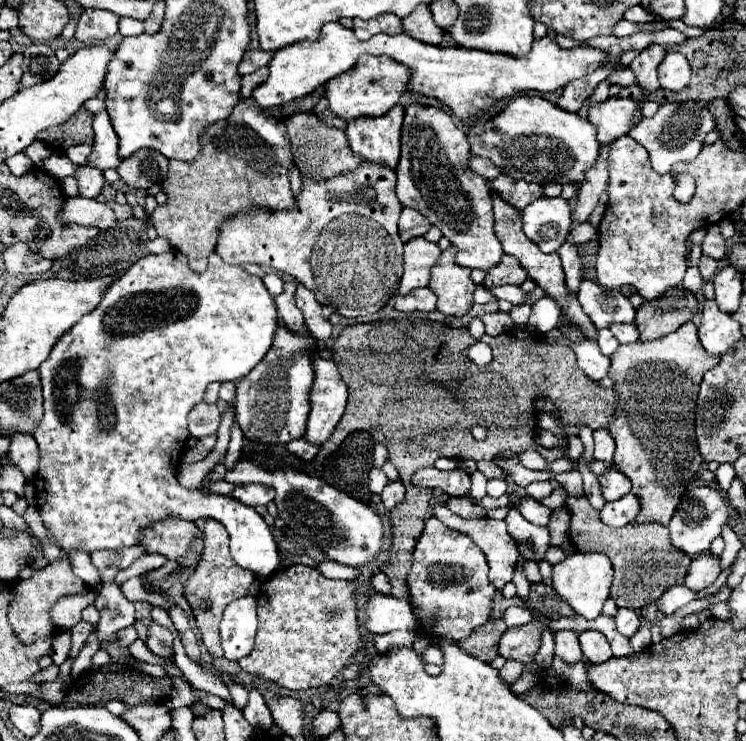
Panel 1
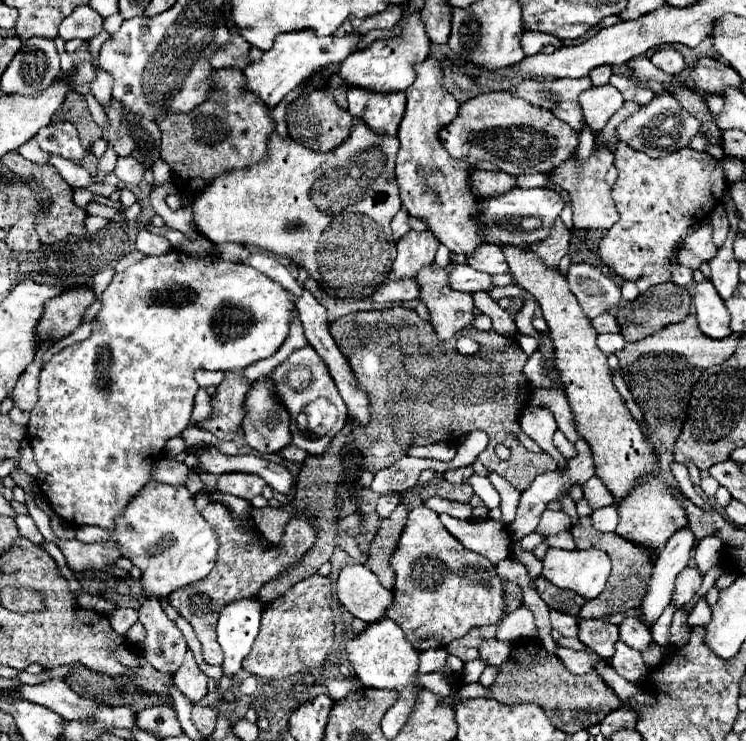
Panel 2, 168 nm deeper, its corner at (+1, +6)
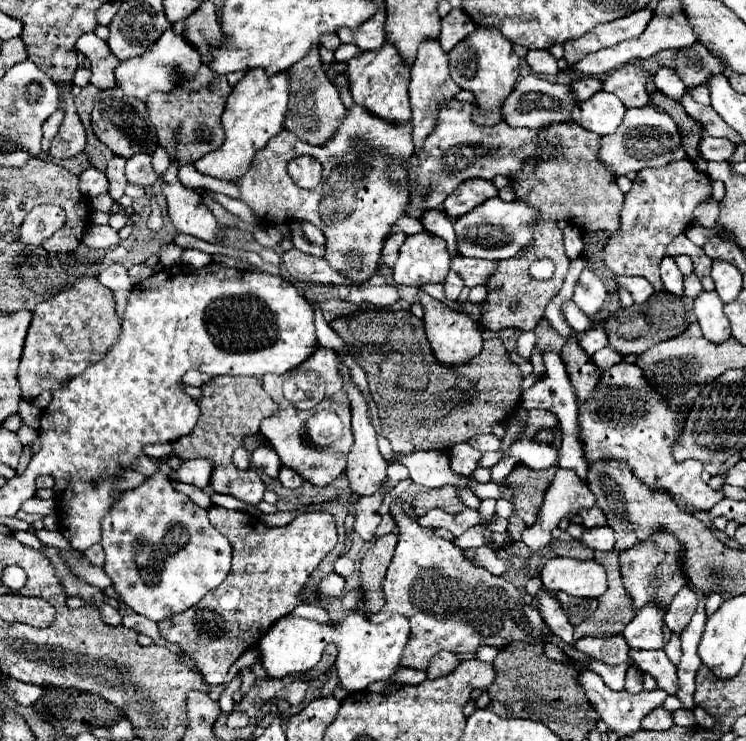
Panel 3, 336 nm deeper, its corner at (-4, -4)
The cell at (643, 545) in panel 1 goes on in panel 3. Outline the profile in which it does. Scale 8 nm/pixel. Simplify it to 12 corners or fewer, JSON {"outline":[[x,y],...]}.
{"outline":[[596,550],[608,572],[598,610],[574,628],[582,636],[614,636],[634,616],[618,554]]}

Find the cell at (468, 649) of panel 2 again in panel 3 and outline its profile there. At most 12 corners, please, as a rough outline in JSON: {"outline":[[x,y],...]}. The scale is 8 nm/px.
{"outline":[[440,652],[428,666],[428,678],[440,678],[460,664],[456,654]]}

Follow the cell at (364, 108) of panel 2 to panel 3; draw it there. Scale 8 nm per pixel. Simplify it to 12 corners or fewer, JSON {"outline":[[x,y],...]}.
{"outline":[[388,42],[348,62],[354,102],[378,118],[412,118],[406,74]]}

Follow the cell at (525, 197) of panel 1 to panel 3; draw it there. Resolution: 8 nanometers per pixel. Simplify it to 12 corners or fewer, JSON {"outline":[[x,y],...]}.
{"outline":[[470,178],[444,200],[458,218],[494,196],[490,180]]}

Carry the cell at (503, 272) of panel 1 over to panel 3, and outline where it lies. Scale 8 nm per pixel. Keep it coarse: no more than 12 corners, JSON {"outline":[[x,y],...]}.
{"outline":[[458,256],[450,268],[468,288],[486,284],[496,264]]}

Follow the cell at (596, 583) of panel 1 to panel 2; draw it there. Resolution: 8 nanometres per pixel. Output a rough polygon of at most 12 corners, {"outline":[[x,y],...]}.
{"outline":[[547,548],[543,578],[597,598],[611,572],[601,550]]}

